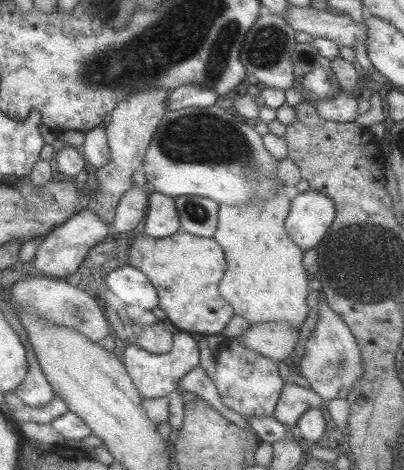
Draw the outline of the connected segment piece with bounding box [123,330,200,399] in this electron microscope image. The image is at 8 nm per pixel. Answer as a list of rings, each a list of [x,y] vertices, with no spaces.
[[[179,330],[172,336],[172,340],[172,350],[168,354],[152,354],[138,343],[125,346],[123,357],[126,370],[132,377],[140,396],[144,399],[170,396],[178,388],[179,380],[200,364],[198,341],[192,337],[192,333]]]

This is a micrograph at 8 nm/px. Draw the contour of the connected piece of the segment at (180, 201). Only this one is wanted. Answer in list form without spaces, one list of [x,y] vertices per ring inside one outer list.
[[[190,195],[174,199],[182,231],[201,237],[215,235],[218,226],[218,202],[204,196]]]

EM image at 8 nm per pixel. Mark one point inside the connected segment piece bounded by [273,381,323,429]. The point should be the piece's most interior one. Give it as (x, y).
(295, 400)

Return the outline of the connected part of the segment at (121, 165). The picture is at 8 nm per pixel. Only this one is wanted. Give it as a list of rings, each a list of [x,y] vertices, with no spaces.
[[[153,88],[152,90],[135,92],[128,98],[121,100],[111,113],[112,122],[105,129],[108,147],[110,147],[110,163],[99,166],[98,170],[94,172],[98,187],[95,188],[95,195],[89,204],[89,208],[109,224],[110,231],[114,230],[112,224],[118,203],[122,196],[133,188],[132,175],[143,164],[145,153],[156,134],[156,128],[168,112],[167,100],[171,92],[172,90],[167,88]]]

